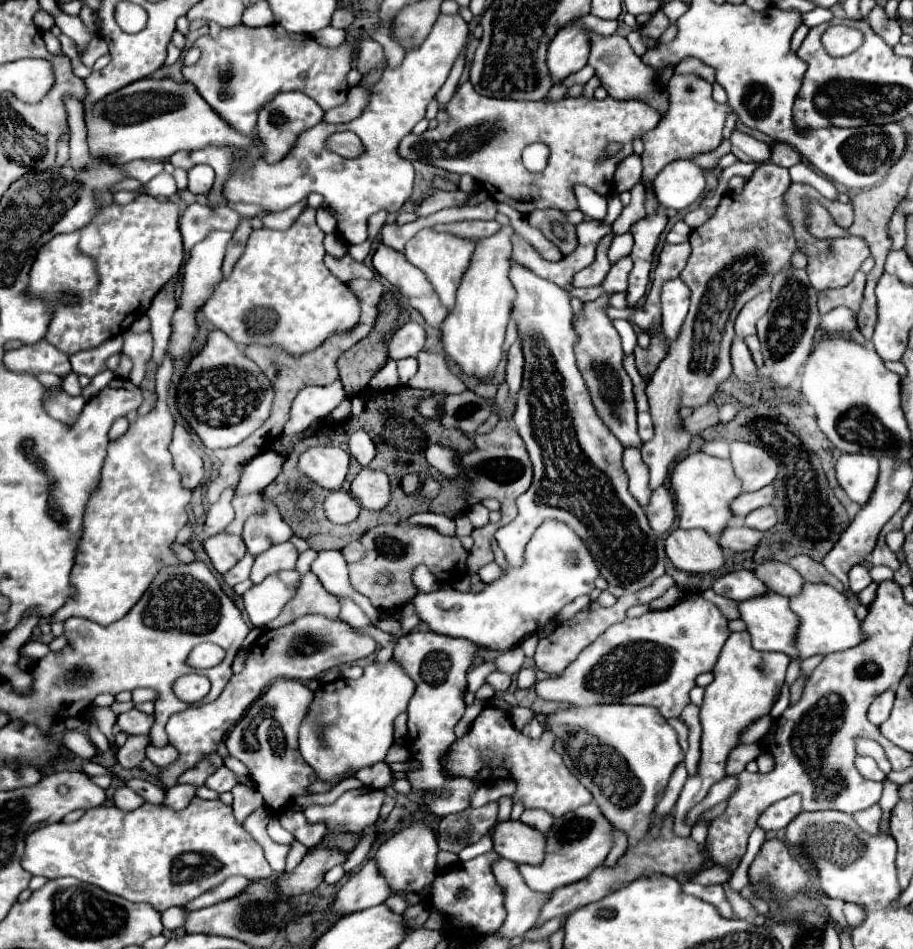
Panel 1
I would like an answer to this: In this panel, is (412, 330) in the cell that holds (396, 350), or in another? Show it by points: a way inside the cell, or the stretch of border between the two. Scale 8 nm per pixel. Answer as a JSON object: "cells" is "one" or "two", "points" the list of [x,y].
{"cells":"one","points":[[402,338]]}

